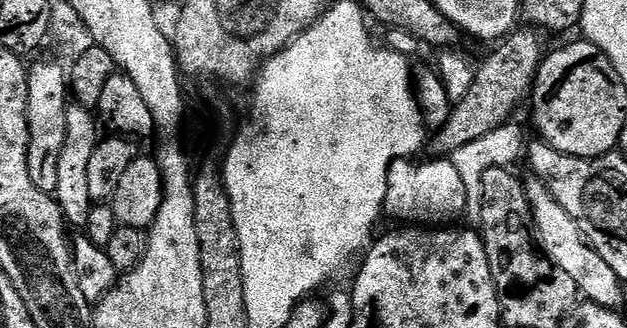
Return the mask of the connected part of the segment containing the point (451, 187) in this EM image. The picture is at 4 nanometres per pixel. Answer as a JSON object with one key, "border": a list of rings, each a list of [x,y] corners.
{"border":[[[437,157],[435,161],[427,161],[421,165],[415,164],[411,159],[395,159],[387,170],[386,201],[384,214],[399,221],[405,221],[407,225],[421,227],[439,227],[456,222],[462,214],[465,215],[468,205],[468,190],[465,181],[461,178],[454,160],[447,157]]]}

